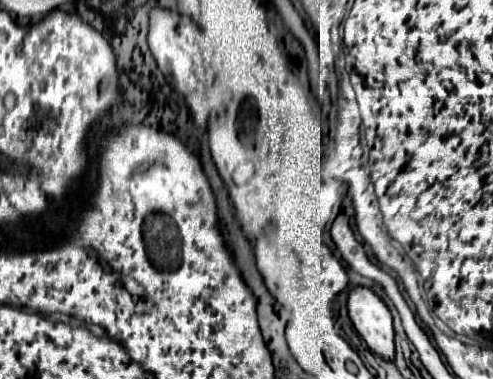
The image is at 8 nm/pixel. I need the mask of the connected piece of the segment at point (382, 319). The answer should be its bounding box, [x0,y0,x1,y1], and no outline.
[349,287,395,361]

